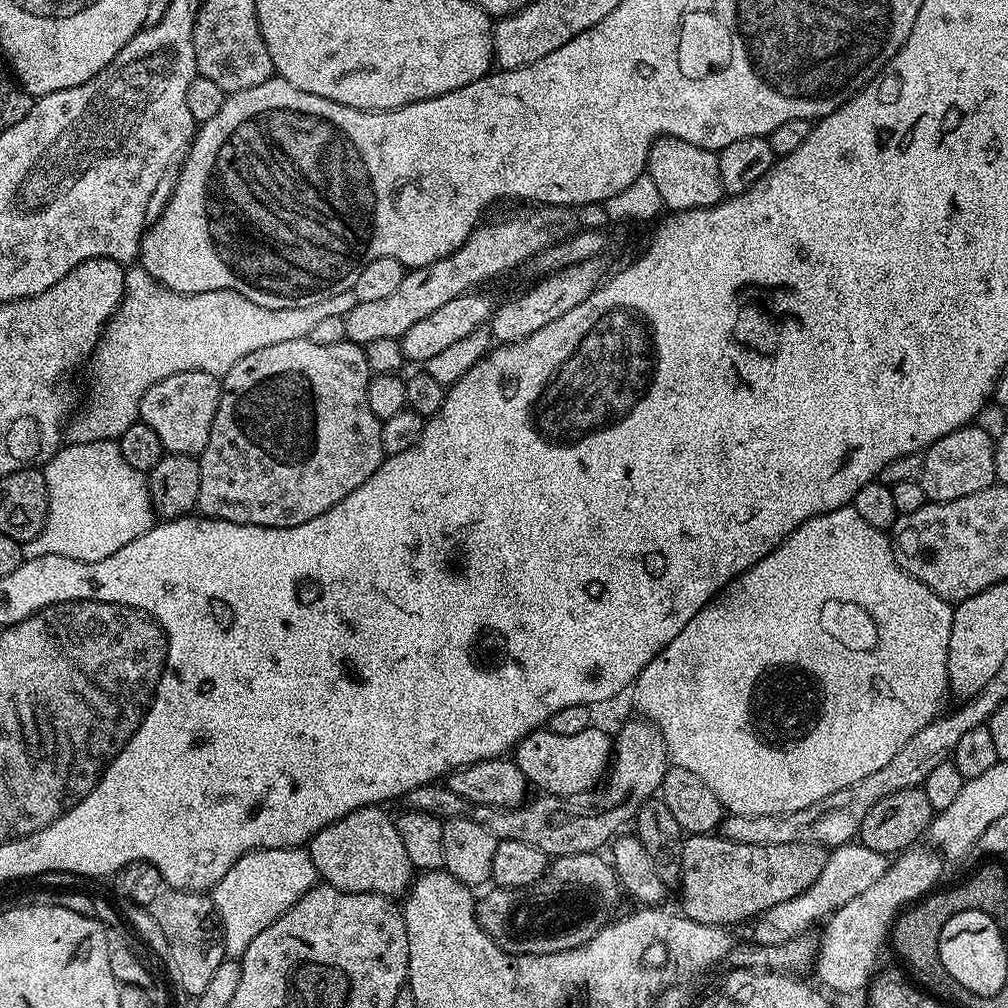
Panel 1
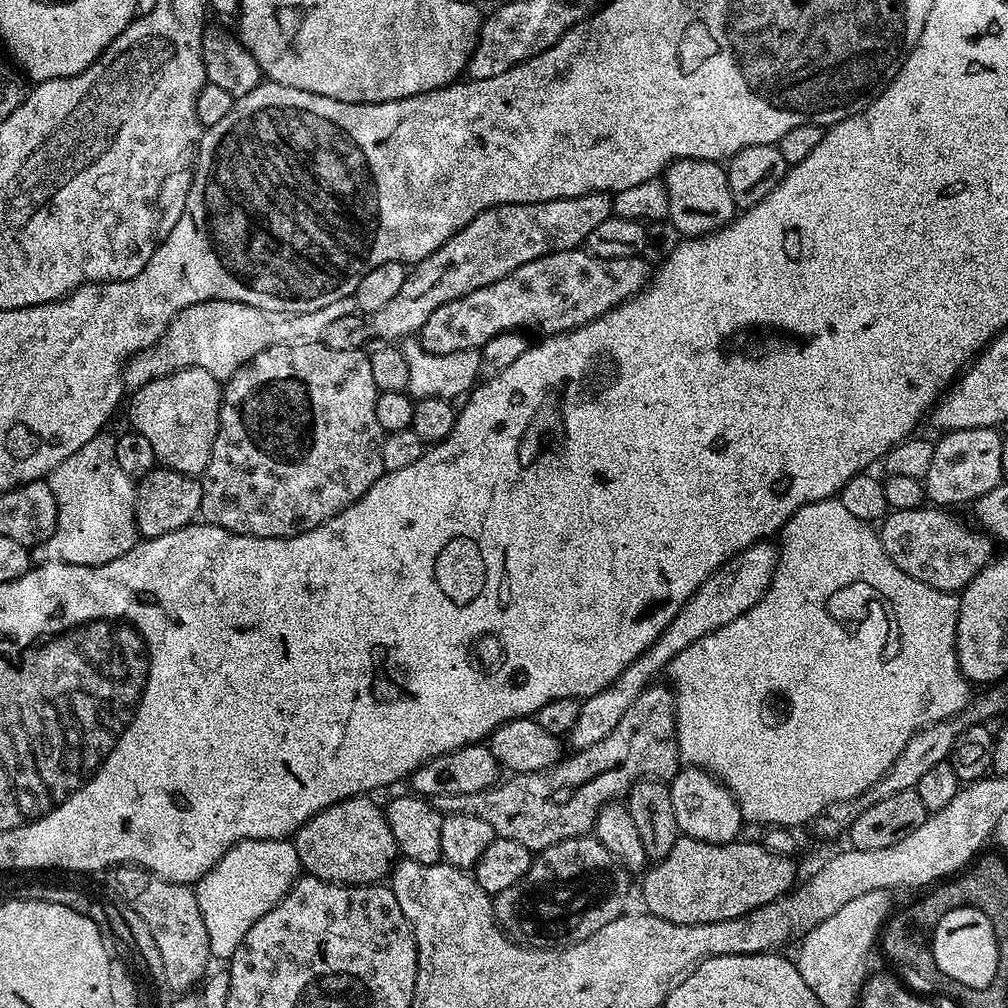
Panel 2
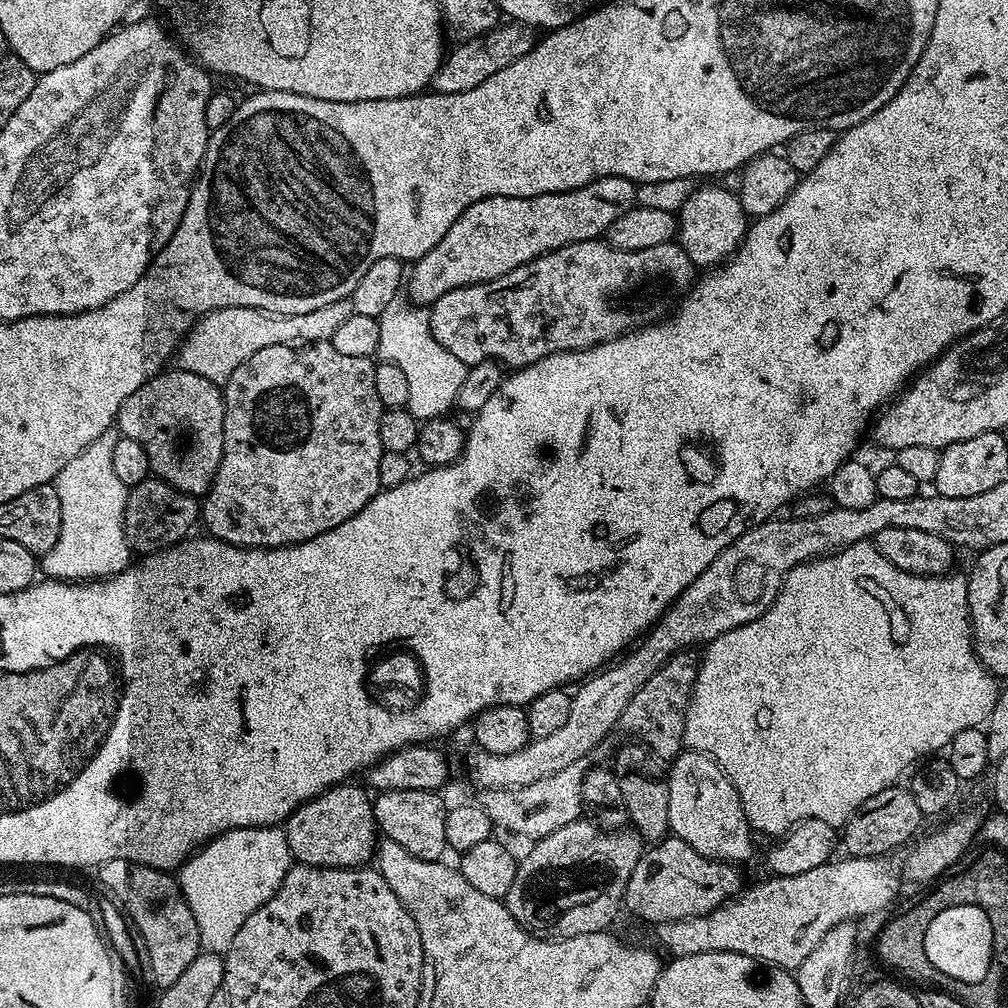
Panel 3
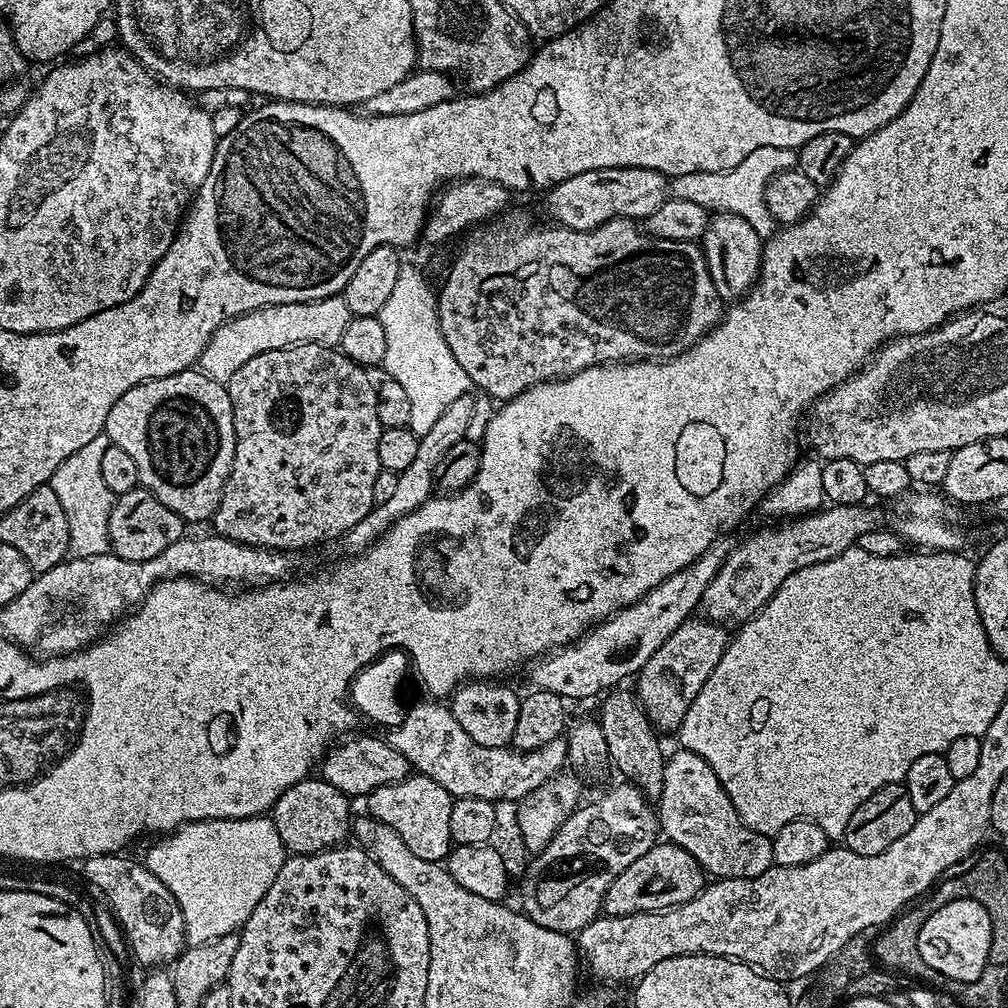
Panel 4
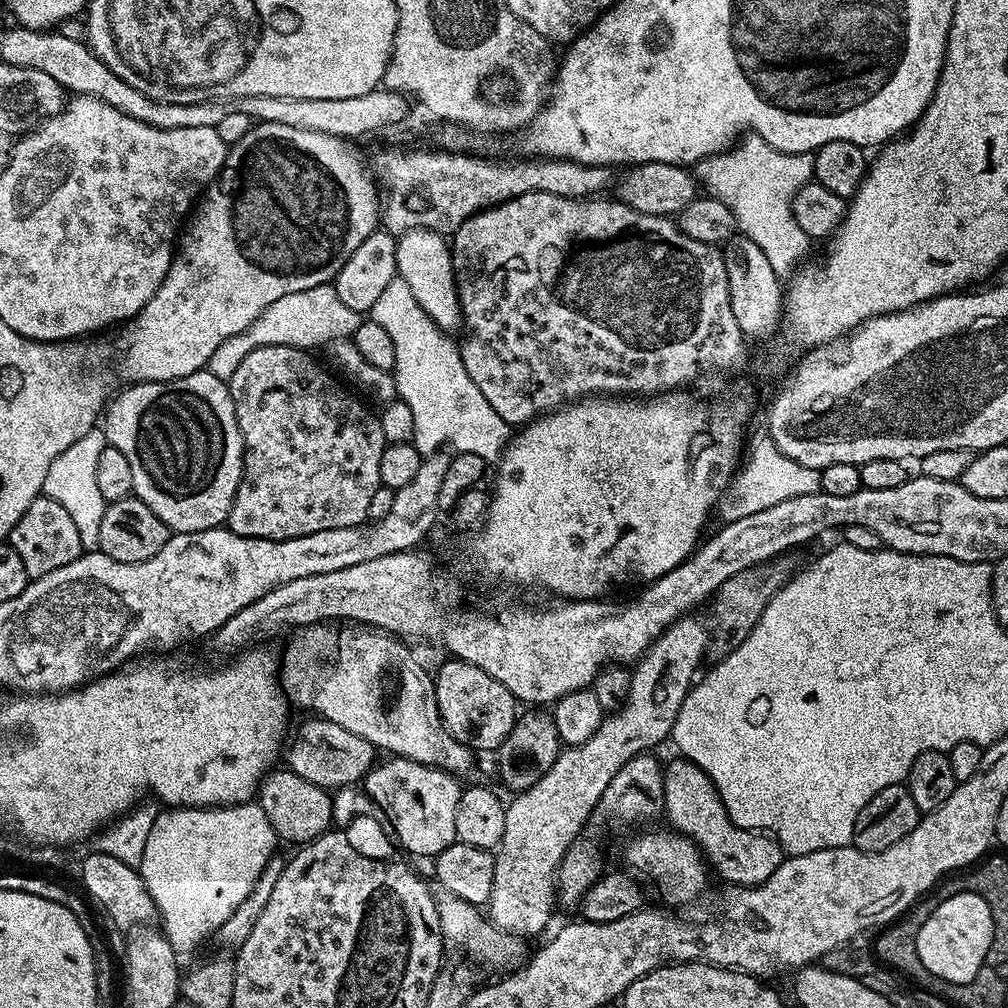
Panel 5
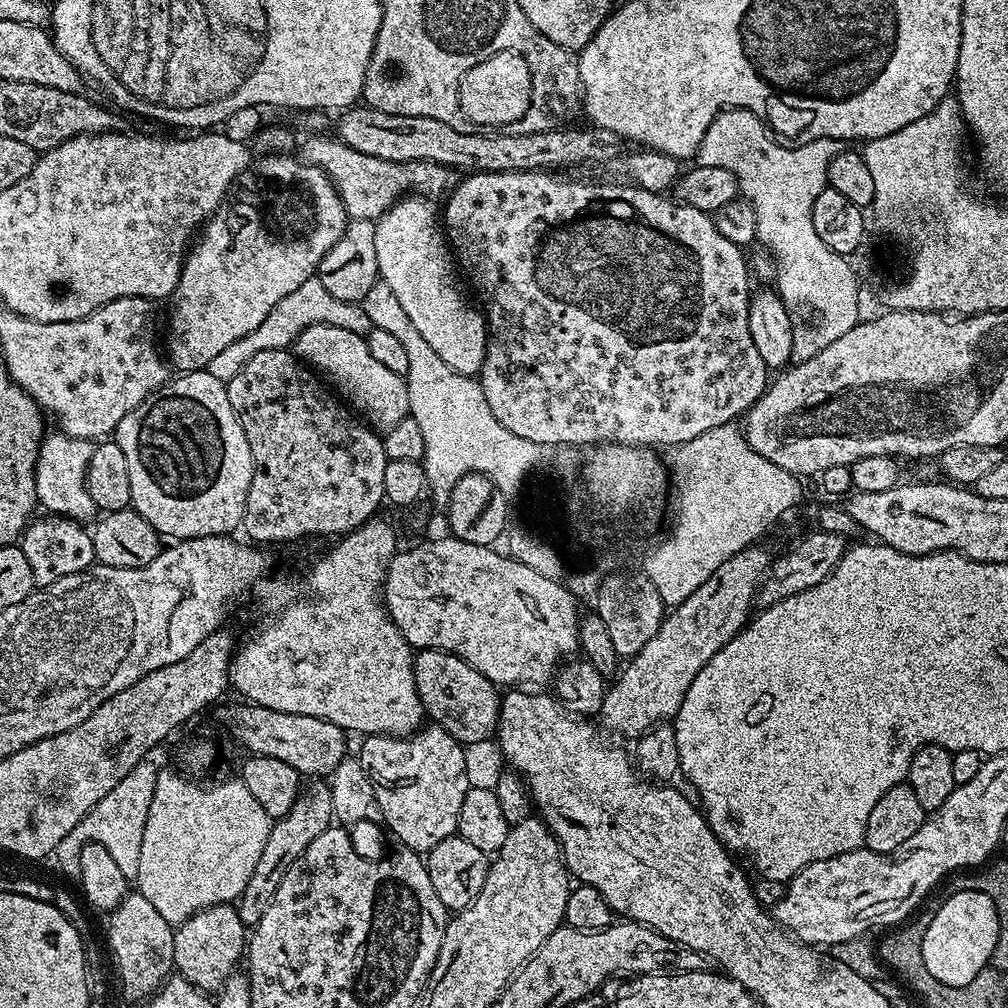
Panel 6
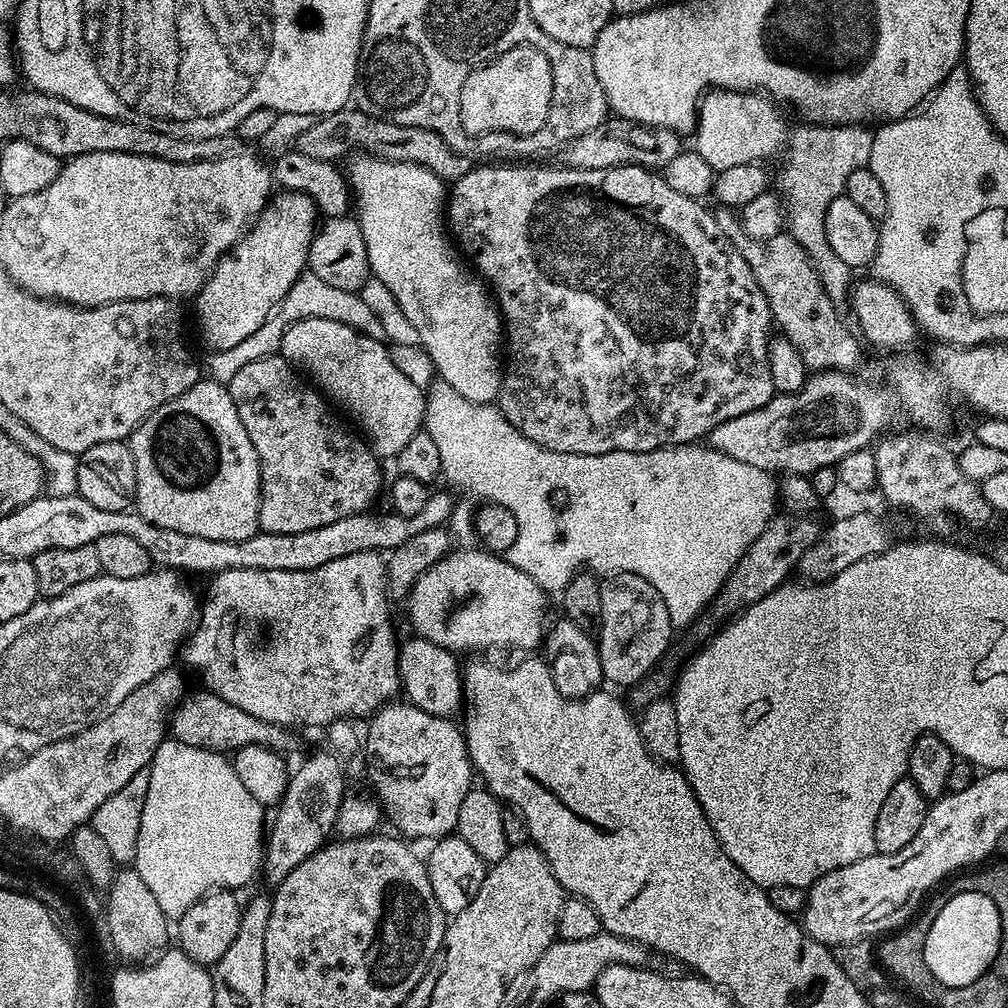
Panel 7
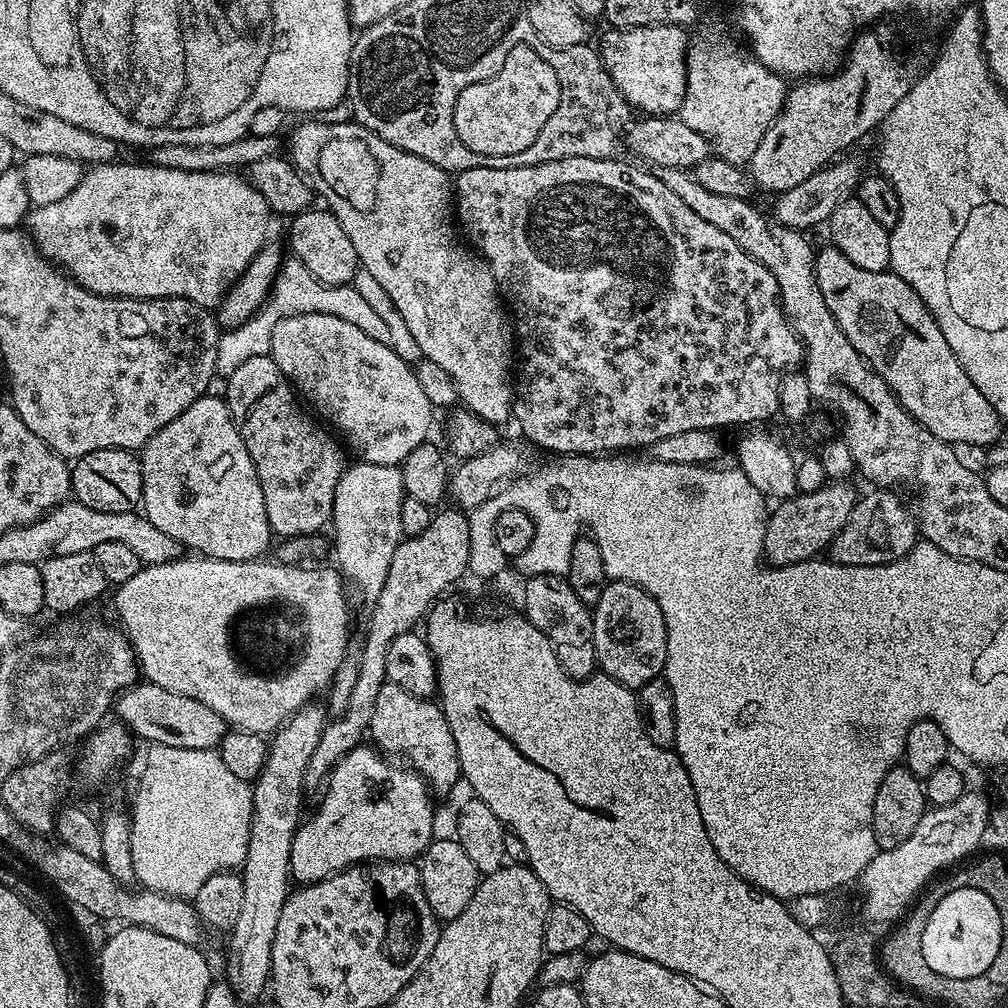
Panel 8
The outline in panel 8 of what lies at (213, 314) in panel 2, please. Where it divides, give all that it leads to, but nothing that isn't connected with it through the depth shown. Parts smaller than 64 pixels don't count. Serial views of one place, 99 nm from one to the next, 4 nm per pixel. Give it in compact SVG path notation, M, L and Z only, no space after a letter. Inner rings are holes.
M288 258L280 265L280 273L276 281L272 283L272 293L268 295L263 306L242 326L221 331L218 338L218 350L216 351L216 370L221 377L227 378L242 366L250 358L258 358L271 353L270 338L274 338L274 326L282 322L282 318L290 318L298 314L330 314L334 318L342 318L342 322L350 322L350 326L358 326L362 334L369 338L384 340L386 333L382 317L362 299L362 294L353 288L351 284L342 286L330 286L323 284L302 262L295 258Z

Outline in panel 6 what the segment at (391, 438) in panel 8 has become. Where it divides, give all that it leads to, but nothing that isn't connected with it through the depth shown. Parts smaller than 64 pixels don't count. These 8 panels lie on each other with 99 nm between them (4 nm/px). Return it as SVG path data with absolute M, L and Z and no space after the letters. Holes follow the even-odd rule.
M333 324L310 326L298 334L294 352L303 363L319 373L369 425L387 430L409 415L407 379L394 374L394 370L389 370L387 366L381 366L374 354L370 354L370 346L361 333L342 330L342 326Z

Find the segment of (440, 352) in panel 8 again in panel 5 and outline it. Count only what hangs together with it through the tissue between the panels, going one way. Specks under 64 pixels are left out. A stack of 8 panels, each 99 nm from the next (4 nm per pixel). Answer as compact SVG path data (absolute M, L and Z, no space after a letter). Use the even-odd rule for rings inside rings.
M425 228L406 232L396 242L396 270L410 286L414 299L432 321L447 334L454 333L462 324L460 299L456 293L456 271L452 268L452 250L449 241Z

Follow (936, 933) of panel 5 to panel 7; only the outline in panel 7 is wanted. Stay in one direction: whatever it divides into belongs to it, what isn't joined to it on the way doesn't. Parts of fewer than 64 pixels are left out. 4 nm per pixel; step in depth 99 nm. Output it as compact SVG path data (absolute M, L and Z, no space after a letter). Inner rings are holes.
M956 890L953 893L940 909L935 909L932 925L924 939L924 961L930 974L934 974L938 982L950 987L969 986L975 979L982 978L984 972L994 964L1002 927L999 926L998 906L994 906L994 902L986 898L986 894L963 890Z

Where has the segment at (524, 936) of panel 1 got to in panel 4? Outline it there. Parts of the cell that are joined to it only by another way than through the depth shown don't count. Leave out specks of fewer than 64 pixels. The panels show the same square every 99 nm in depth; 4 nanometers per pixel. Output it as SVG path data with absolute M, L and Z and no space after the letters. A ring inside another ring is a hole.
M619 782L605 796L597 798L593 804L581 803L575 812L566 818L566 822L550 838L550 842L541 852L535 853L528 864L528 873L520 884L520 904L524 915L529 916L538 926L555 932L578 934L596 917L601 915L606 898L606 890L610 890L610 882L634 862L634 858L642 858L646 850L650 850L658 842L660 817L657 809L636 789L633 784Z

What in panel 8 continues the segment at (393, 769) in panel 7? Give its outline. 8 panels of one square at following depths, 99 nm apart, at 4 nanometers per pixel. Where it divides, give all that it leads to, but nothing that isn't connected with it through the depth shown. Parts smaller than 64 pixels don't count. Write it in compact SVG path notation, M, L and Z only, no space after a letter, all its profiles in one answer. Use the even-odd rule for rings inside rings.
M385 682L382 690L378 690L378 702L374 702L374 718L370 718L368 731L371 743L381 753L392 758L405 756L409 760L405 761L419 772L435 791L437 788L440 792L448 792L455 786L456 780L461 779L454 734L450 734L450 726L439 703L423 700L402 690L402 686Z

